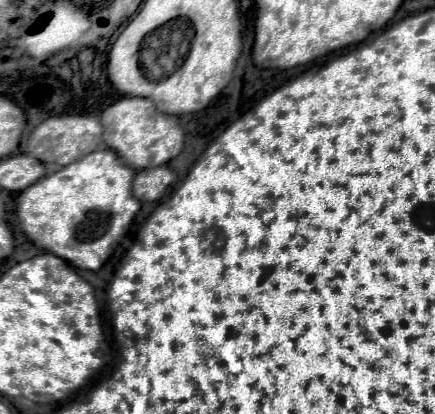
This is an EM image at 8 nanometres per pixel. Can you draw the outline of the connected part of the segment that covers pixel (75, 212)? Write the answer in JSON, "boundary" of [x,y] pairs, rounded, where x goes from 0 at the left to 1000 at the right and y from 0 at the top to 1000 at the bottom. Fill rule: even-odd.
{"boundary":[[[218,362],[195,382],[140,406],[136,415],[85,435],[39,473],[39,527],[48,536],[48,556],[76,589],[94,585],[85,589],[90,599],[140,618],[172,647],[228,652],[255,618],[274,575],[297,556],[297,541],[324,502],[324,488],[301,469],[306,430],[310,411],[287,401],[260,362]]]}

